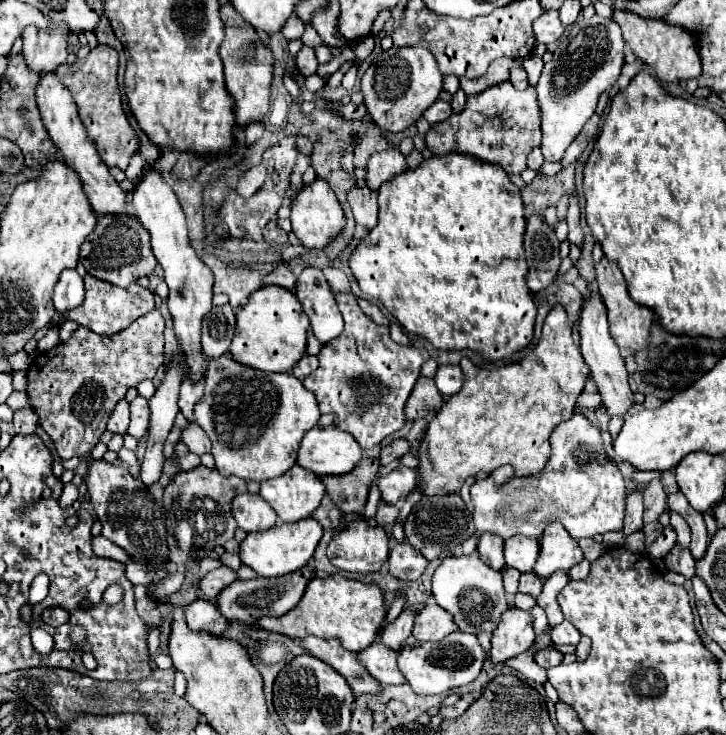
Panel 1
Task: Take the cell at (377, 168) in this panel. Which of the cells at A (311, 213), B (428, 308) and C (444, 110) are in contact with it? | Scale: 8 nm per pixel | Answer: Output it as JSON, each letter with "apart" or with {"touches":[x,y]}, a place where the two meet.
{"A":"apart","B":{"touches":[392,178]},"C":"apart"}

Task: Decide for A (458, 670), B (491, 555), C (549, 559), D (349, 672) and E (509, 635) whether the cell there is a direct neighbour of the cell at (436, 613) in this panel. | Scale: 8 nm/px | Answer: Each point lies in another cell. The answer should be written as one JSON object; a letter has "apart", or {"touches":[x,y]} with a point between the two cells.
{"A":{"touches":[439,641]},"B":"apart","C":"apart","D":"apart","E":"apart"}

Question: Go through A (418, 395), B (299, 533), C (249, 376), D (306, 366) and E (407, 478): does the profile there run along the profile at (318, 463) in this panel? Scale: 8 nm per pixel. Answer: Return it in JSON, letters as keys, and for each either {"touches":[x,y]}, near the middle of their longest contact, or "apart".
{"A":"apart","B":"apart","C":{"touches":[301,441]},"D":"apart","E":"apart"}

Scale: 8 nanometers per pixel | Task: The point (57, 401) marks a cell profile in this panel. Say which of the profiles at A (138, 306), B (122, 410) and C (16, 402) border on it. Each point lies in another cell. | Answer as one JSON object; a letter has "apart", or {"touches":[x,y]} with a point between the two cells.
{"A":{"touches":[116,332]},"B":{"touches":[112,412]},"C":{"touches":[28,398]}}

